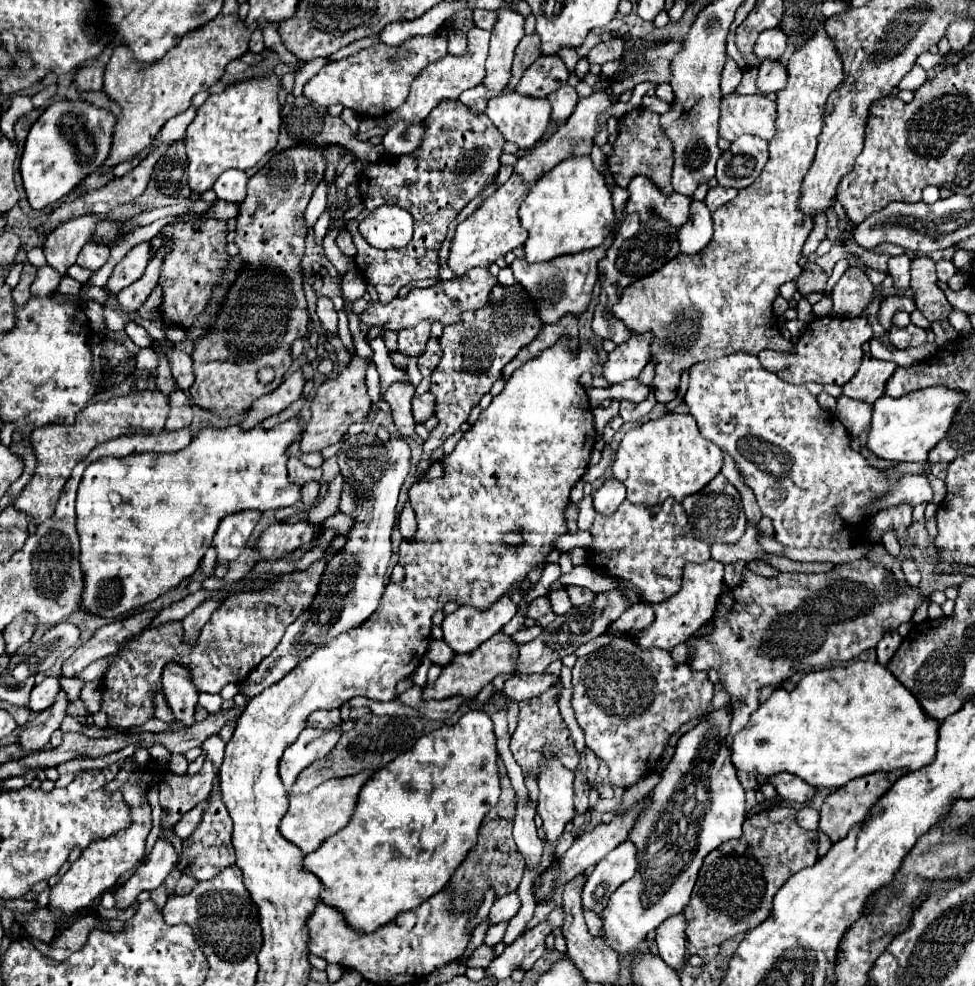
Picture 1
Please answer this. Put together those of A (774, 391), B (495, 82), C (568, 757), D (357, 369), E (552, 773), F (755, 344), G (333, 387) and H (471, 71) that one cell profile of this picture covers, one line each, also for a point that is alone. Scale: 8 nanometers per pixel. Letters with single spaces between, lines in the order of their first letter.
A
B
C
D G
E
F
H

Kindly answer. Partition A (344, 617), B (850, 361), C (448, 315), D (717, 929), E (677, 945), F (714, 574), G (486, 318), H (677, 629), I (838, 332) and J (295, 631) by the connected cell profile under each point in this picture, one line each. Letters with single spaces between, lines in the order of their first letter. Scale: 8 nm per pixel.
A J
B I
C
D
E
F H
G

